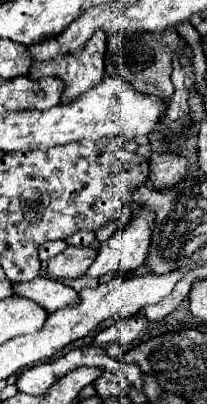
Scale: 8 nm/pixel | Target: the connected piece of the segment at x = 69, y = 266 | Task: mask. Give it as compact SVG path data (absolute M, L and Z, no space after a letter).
M73 247L67 249L47 261L47 271L53 277L81 277L85 275L87 267L93 263L97 251L93 247Z

